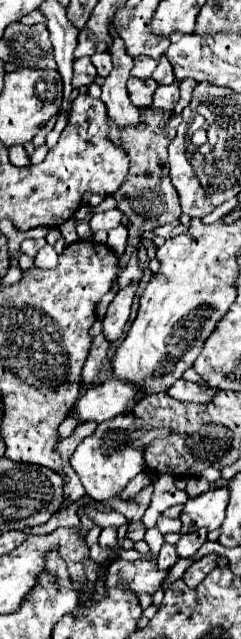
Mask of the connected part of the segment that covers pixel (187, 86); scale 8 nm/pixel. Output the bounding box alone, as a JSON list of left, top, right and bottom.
[173,80,197,114]

